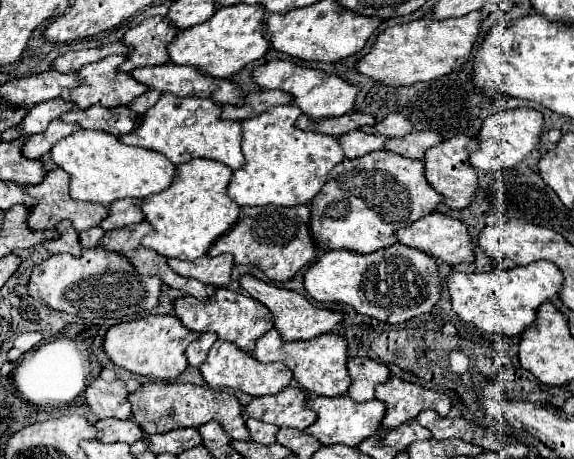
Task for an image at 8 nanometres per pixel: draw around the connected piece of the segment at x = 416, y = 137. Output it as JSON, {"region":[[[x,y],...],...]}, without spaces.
{"region":[[[413,131],[409,135],[403,137],[393,137],[387,141],[385,149],[399,153],[403,157],[411,157],[411,159],[423,159],[425,151],[439,145],[443,139],[439,133],[435,131]]]}

